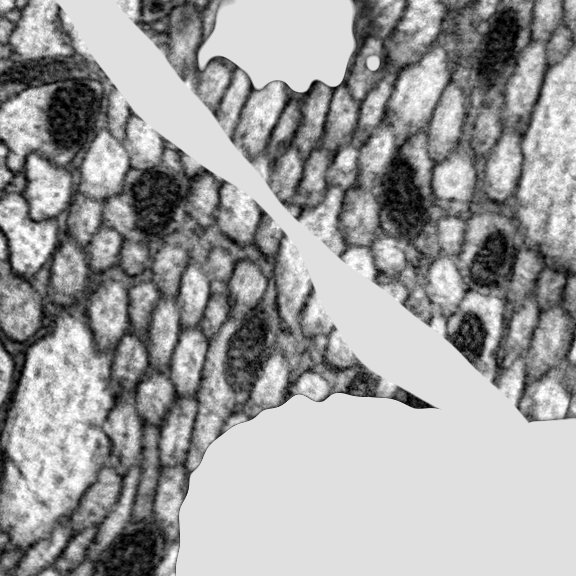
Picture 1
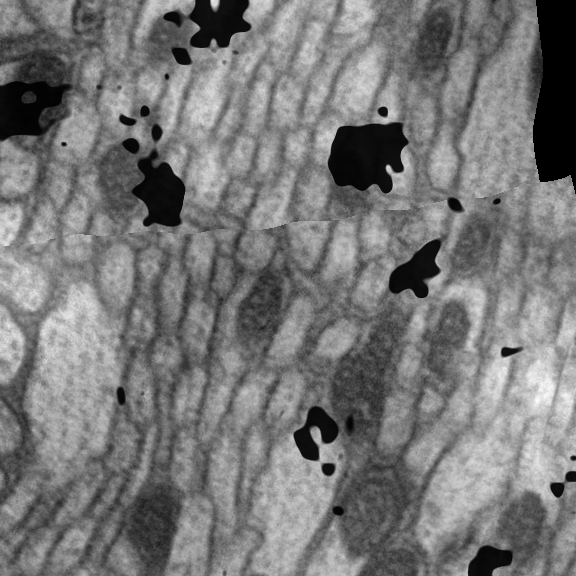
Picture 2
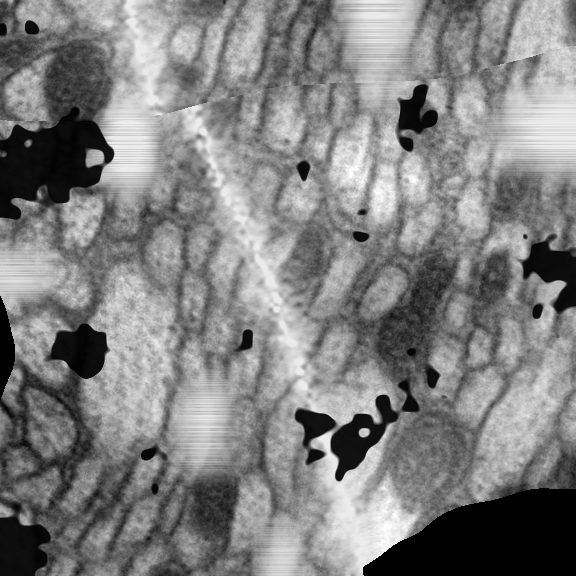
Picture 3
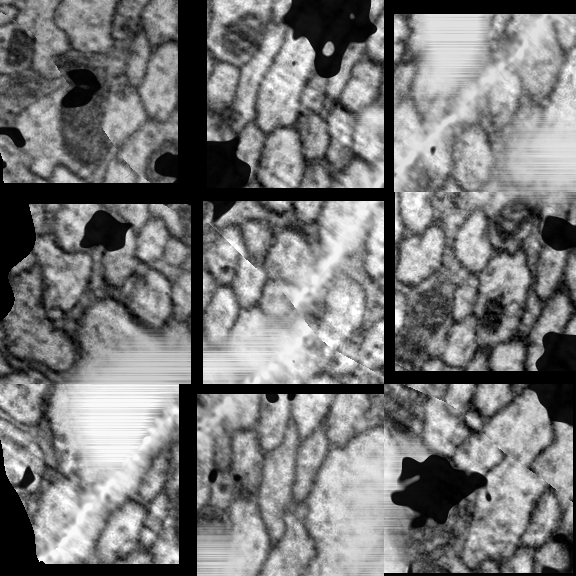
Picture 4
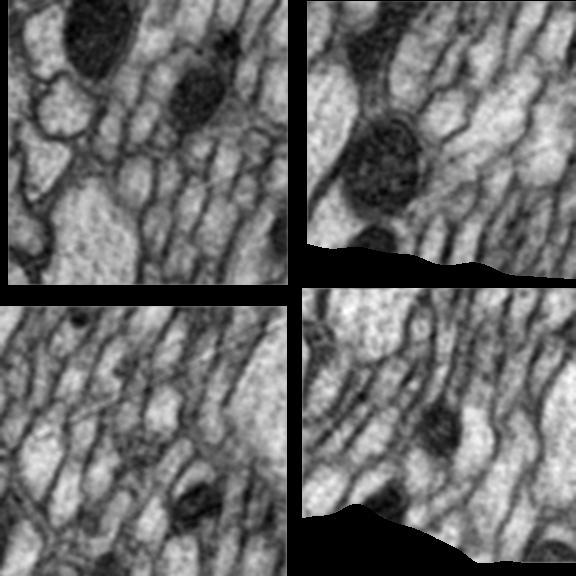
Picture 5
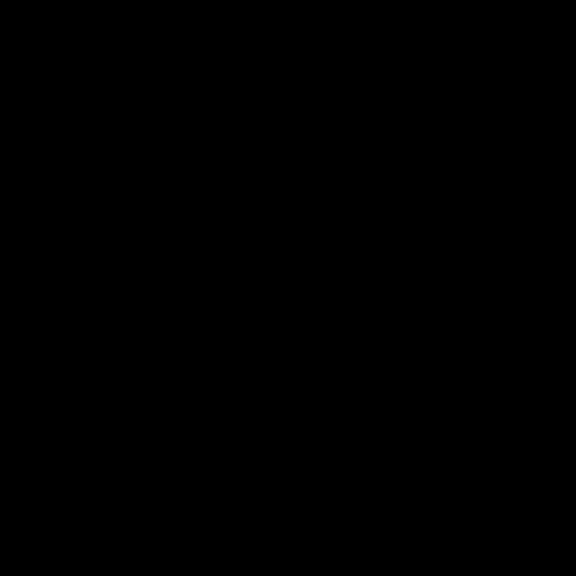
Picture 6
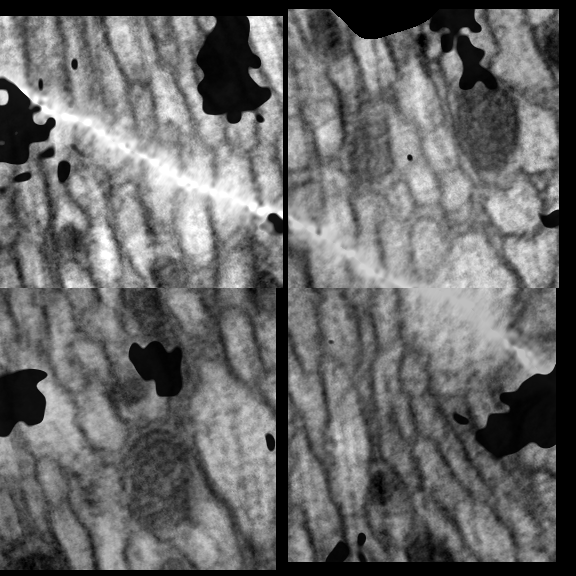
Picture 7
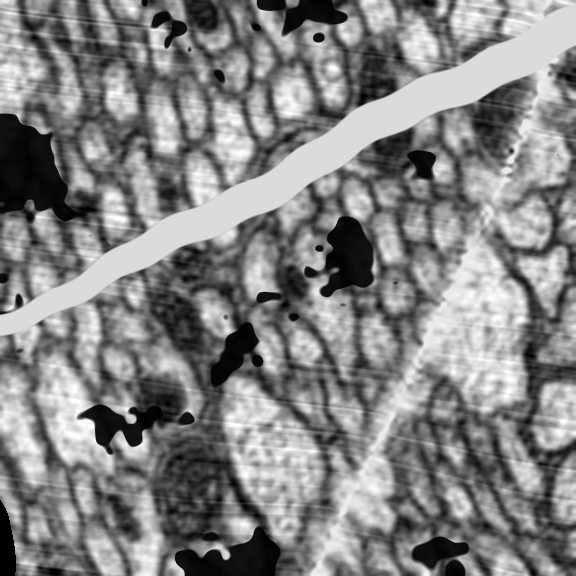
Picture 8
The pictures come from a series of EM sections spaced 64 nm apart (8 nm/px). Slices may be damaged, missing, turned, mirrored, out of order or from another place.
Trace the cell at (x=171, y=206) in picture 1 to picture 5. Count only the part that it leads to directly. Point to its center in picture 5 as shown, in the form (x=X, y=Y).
(x=193, y=84)

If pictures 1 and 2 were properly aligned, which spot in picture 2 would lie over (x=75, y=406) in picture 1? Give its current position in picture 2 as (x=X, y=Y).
(x=91, y=373)

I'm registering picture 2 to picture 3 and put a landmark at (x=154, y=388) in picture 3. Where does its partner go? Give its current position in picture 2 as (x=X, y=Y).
(x=102, y=396)

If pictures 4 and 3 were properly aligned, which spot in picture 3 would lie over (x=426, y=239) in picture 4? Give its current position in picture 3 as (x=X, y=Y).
(x=427, y=200)

